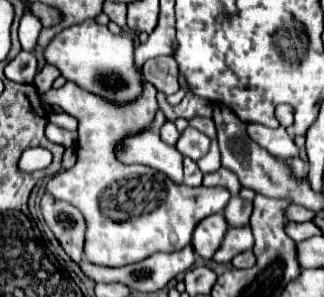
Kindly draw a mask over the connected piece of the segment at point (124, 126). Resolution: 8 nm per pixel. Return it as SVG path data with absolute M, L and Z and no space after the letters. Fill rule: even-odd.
M66 82L58 90L52 88L52 90L44 92L44 100L50 106L60 106L64 112L72 114L78 120L78 148L76 148L78 162L72 168L60 170L58 174L54 174L50 178L50 182L46 184L46 190L54 198L70 202L72 206L76 206L82 212L82 216L86 220L84 256L88 258L88 262L102 264L102 266L126 266L132 262L140 262L156 252L182 250L184 246L190 244L190 234L194 232L194 226L202 218L222 212L222 206L226 206L226 202L230 200L230 194L226 194L226 190L222 190L222 188L206 188L206 186L188 188L184 184L174 184L166 174L162 174L150 166L142 166L142 164L124 166L122 162L116 160L114 146L120 138L137 134L144 128L152 126L152 120L158 110L158 102L156 102L156 88L150 86L148 82L144 82L142 96L136 102L130 102L126 106L114 106L112 102L106 102L104 98L98 98L98 96L82 90L74 82ZM118 214L132 214L132 216L122 220Z

